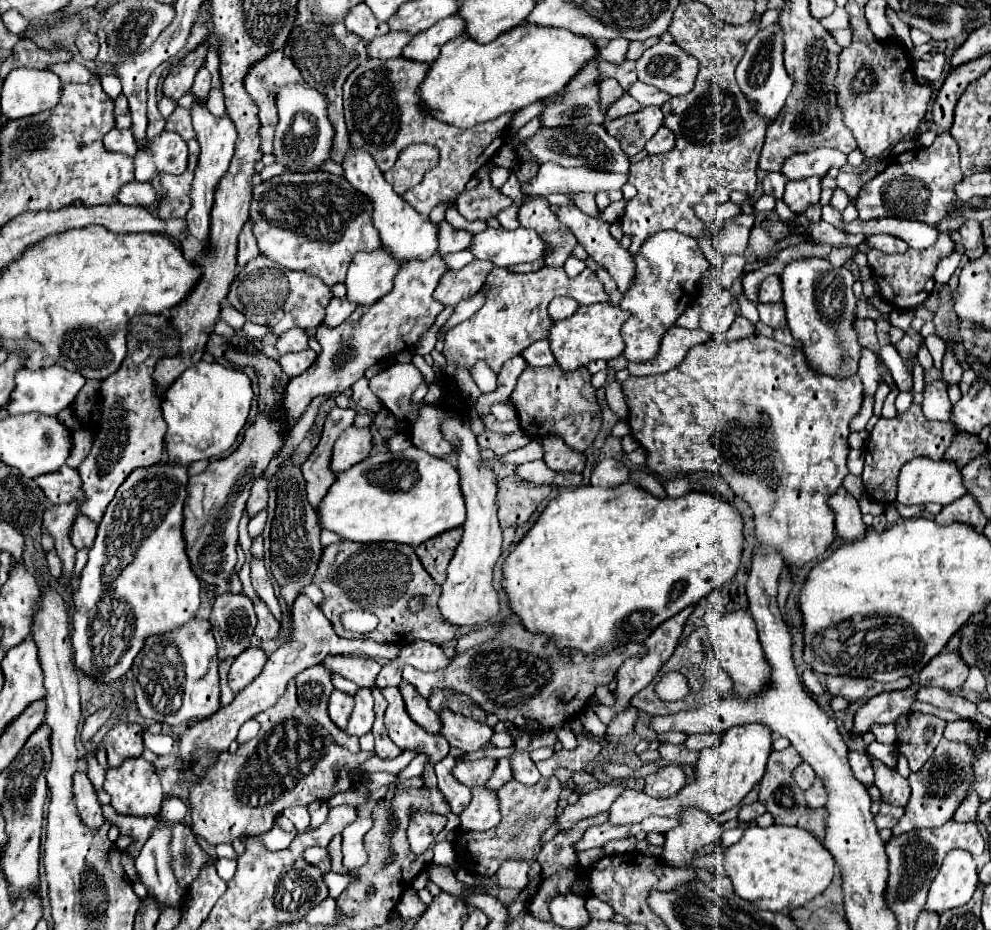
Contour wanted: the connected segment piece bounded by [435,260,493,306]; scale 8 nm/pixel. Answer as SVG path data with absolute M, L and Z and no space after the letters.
M473 260L469 266L461 270L449 270L447 274L443 274L435 290L435 298L443 302L443 306L455 306L465 298L471 298L483 288L491 268L491 262Z

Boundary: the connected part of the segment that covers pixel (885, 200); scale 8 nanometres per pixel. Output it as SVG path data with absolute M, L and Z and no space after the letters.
M949 132L937 134L935 142L929 148L913 148L895 156L889 166L877 174L855 200L861 220L875 218L911 218L927 224L939 224L947 216L955 216L961 206L955 206L955 182L963 178L959 168L959 150Z

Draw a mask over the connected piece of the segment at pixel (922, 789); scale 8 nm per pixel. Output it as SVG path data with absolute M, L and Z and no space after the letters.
M949 740L939 742L933 756L923 764L923 768L919 772L909 774L911 800L905 806L905 814L899 818L899 822L893 828L893 836L903 834L907 830L937 828L945 824L955 814L959 804L965 800L965 796L973 790L973 782L975 782L973 762L975 762L975 748L971 744L949 742Z

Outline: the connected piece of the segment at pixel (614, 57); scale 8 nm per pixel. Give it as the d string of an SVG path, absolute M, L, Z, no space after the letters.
M625 38L613 39L600 49L599 56L607 62L619 64L625 60L628 46L629 41Z

